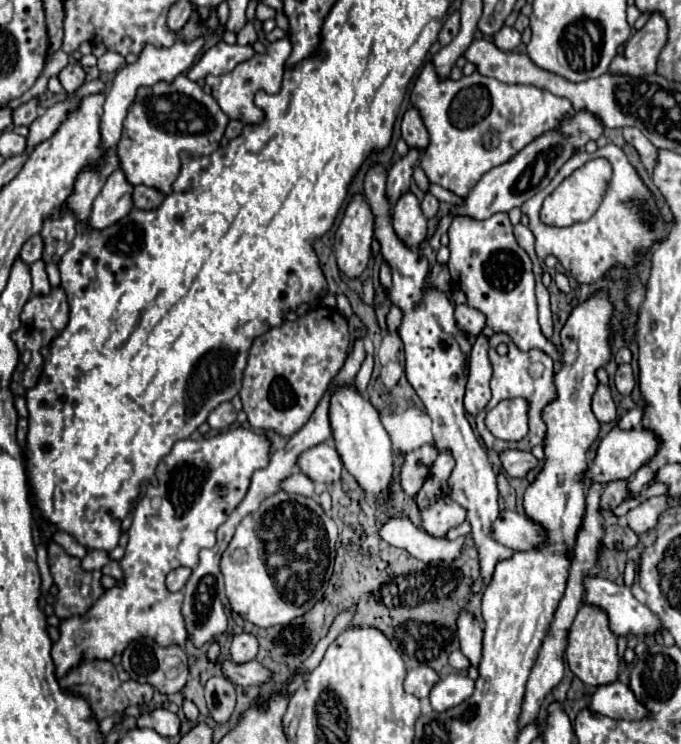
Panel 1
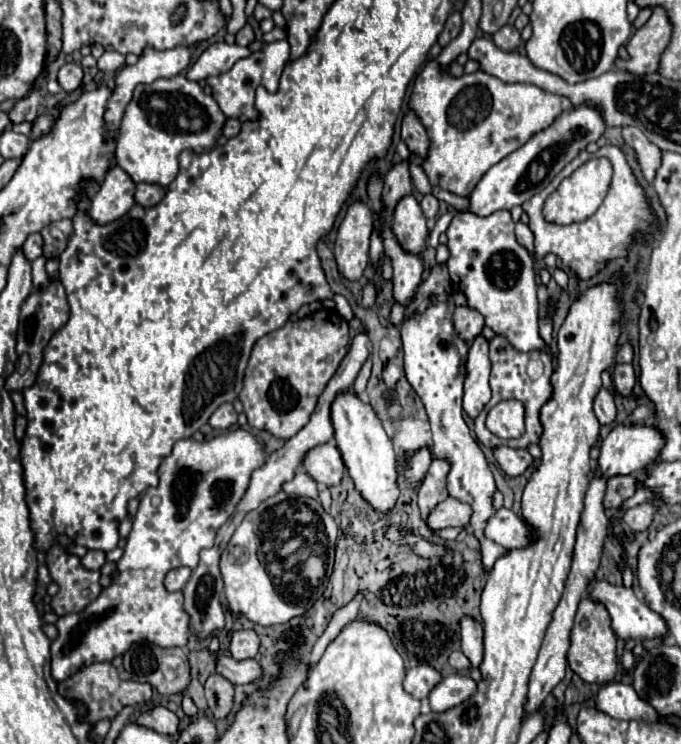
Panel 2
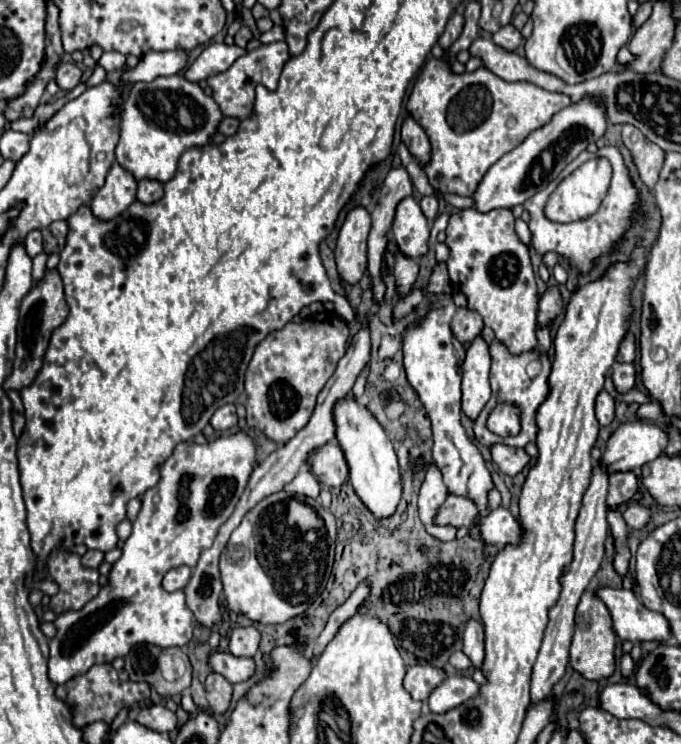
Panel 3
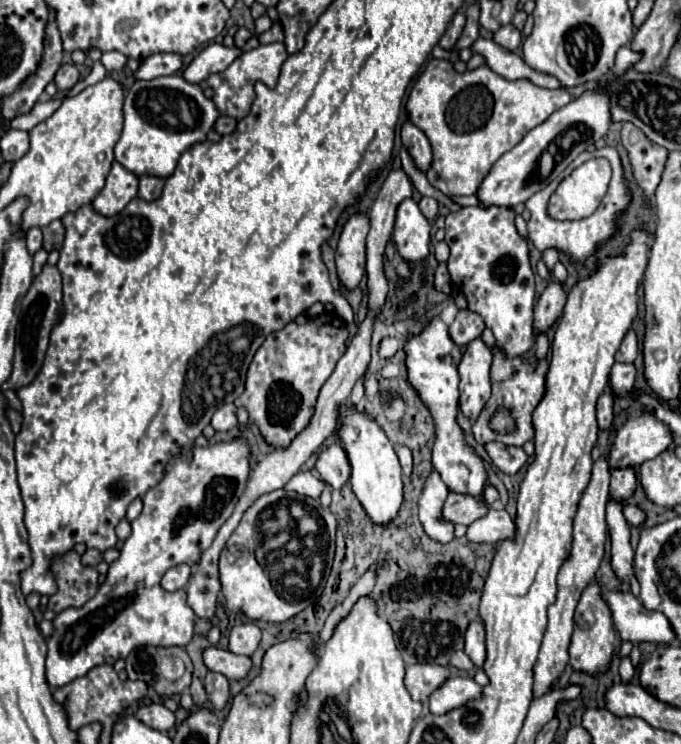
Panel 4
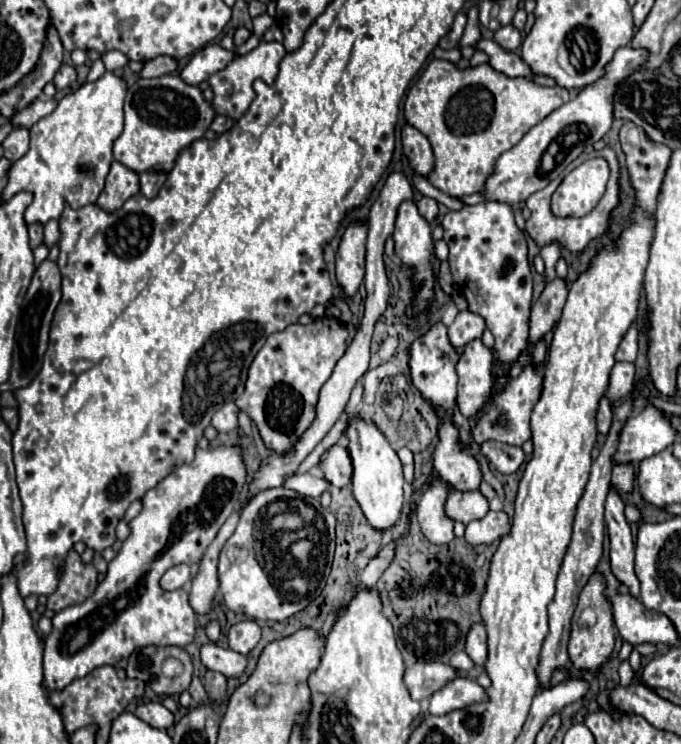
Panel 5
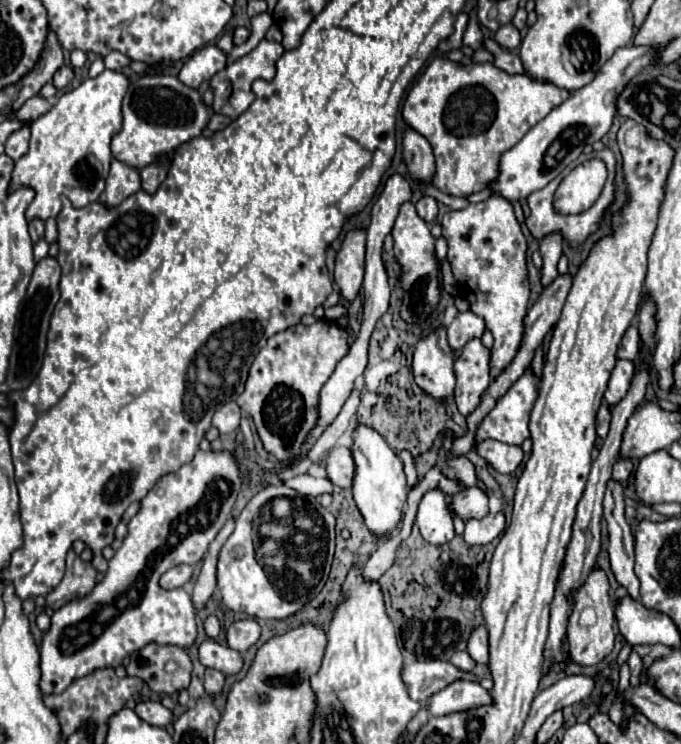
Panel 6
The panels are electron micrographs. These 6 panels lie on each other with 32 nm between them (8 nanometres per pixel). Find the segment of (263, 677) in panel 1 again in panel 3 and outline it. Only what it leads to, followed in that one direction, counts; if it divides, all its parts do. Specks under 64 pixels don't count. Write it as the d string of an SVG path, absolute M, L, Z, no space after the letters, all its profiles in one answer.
M212 652L210 666L232 684L246 682L256 674L256 664L252 658L236 658L228 652Z

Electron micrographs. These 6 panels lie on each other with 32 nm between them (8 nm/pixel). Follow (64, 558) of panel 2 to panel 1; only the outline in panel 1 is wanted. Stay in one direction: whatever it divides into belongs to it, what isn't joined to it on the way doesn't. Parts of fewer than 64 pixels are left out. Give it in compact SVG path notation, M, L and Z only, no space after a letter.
M56 542L48 544L48 564L50 564L50 572L54 578L54 584L58 586L58 594L56 594L56 602L54 602L54 612L60 620L68 620L72 616L82 616L86 614L92 604L106 592L100 578L102 572L94 570L94 572L86 572L80 566L80 560L66 554L66 550L62 546L58 546Z

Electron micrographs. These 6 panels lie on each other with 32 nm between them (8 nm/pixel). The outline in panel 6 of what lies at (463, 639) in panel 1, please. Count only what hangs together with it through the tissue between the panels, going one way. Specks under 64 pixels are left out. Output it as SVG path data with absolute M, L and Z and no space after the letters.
M476 626L472 630L466 650L476 664L486 664L488 662L488 632L486 632L484 626Z

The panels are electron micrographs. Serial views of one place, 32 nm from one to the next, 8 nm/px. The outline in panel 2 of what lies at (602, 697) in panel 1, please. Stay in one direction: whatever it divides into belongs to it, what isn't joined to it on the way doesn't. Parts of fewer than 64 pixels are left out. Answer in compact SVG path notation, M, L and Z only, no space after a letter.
M610 682L600 686L594 700L594 708L618 720L656 720L654 708L648 702L640 700L632 686L622 682Z

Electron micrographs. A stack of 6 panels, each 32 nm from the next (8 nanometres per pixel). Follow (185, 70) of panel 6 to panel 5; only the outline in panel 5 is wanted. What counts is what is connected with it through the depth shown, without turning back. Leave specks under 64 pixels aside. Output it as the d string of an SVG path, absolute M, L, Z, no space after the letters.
M208 44L192 56L192 60L180 72L180 76L184 82L198 86L200 82L208 80L208 76L224 70L234 58L236 54L232 50L226 50L220 44Z

